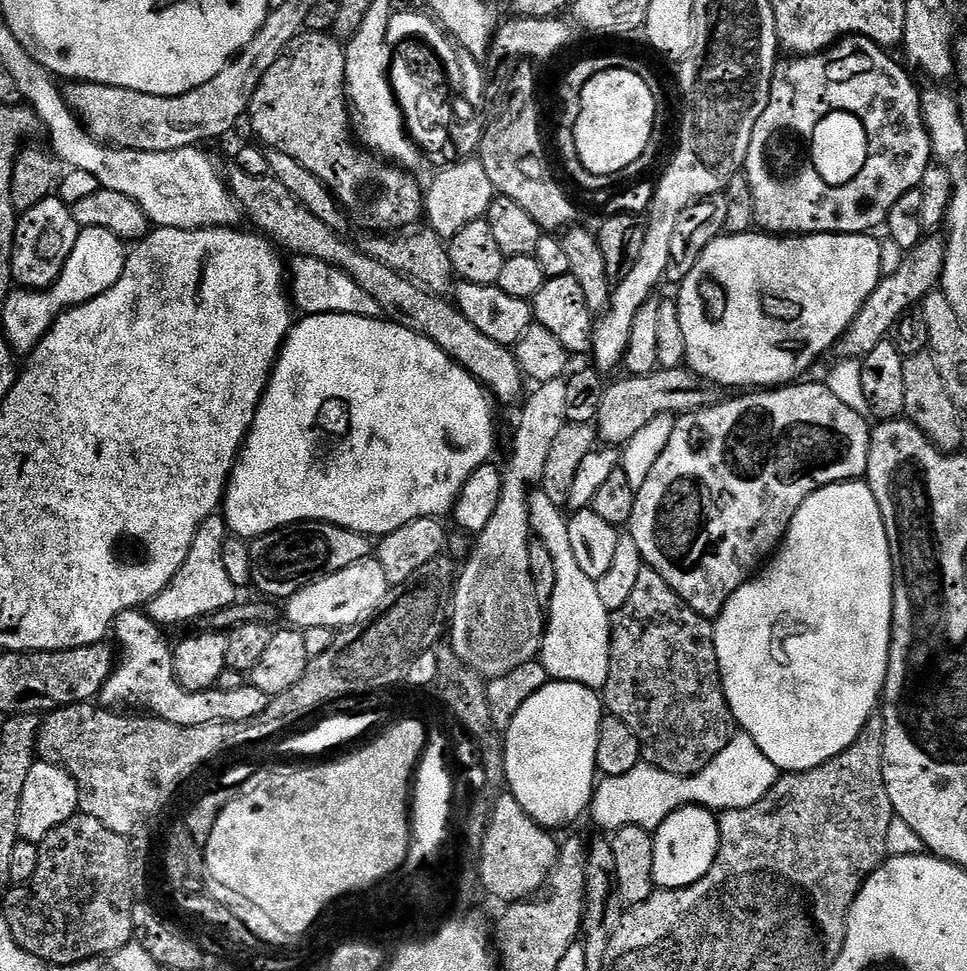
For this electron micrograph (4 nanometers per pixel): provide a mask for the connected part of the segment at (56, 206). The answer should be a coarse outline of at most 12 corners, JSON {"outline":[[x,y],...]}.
{"outline":[[53,194],[19,213],[12,279],[52,287],[81,226]]}

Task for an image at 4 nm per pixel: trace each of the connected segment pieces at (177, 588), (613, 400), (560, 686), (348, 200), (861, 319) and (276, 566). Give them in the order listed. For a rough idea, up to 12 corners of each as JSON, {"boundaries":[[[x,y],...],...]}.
{"boundaries":[[[223,515],[206,518],[182,570],[146,606],[158,625],[237,603]],[[687,366],[625,375],[594,427],[623,446],[658,414],[697,412],[722,392]],[[550,682],[504,738],[507,791],[549,830],[589,811],[606,712]],[[301,32],[247,119],[353,225],[419,225],[425,189],[354,139],[345,45]],[[928,234],[884,276],[836,341],[860,360],[939,285],[944,240]],[[320,520],[249,543],[251,587],[280,602],[354,562],[369,537]]]}

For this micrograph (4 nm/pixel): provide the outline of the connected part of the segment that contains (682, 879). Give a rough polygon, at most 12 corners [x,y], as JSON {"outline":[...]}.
{"outline":[[685,806],[658,826],[657,889],[685,888],[714,866],[720,821]]}

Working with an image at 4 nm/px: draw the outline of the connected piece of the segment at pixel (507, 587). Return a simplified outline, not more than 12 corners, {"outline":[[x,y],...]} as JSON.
{"outline":[[565,381],[523,404],[502,498],[459,569],[455,659],[488,680],[537,659],[528,498]]}

